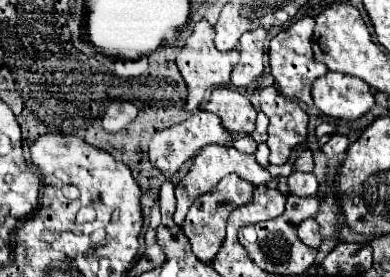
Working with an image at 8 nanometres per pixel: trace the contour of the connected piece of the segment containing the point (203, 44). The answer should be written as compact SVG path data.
M205 20L197 22L195 28L193 28L193 32L191 32L191 36L187 38L187 44L183 46L183 50L179 52L179 56L175 60L175 64L177 64L177 68L179 68L181 76L183 76L183 80L187 84L187 96L189 96L189 100L185 102L185 110L189 110L189 112L197 110L201 106L201 102L207 100L207 96L215 88L219 88L223 84L229 84L231 70L239 62L239 52L237 50L233 50L233 52L219 52L215 48L215 44L213 44L213 38L215 38L215 30L209 26L209 22L205 22Z

